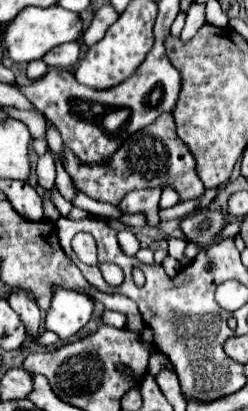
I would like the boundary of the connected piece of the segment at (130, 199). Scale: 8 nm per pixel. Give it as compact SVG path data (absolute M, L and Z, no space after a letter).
M144 189L144 191L130 191L124 195L124 199L118 203L118 209L122 213L144 213L148 225L158 225L158 201L160 201L160 189Z

